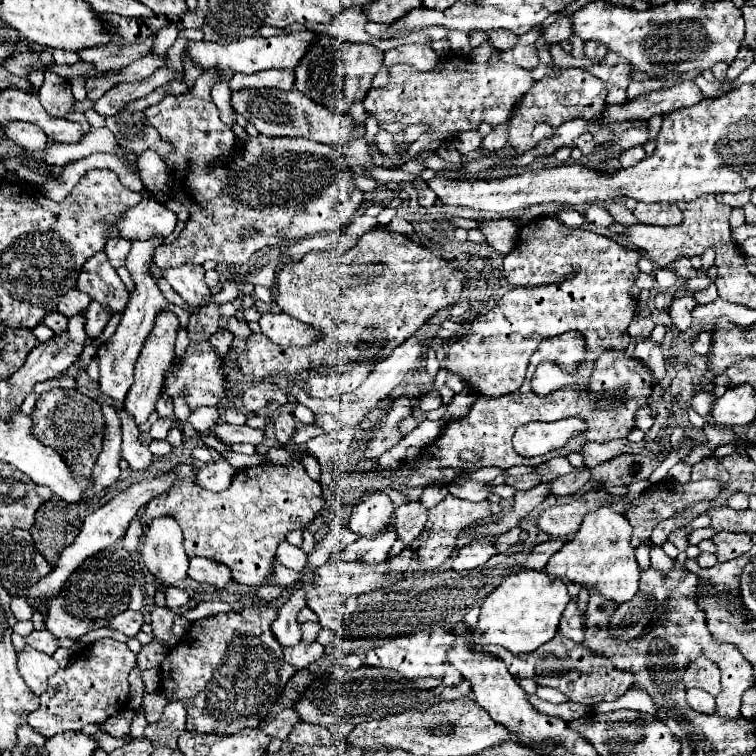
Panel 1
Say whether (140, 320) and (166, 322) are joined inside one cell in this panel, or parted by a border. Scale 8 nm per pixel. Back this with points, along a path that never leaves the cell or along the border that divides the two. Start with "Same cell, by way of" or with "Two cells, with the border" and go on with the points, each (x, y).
Two cells, with the border (146, 340), (150, 330), (154, 327), (154, 320), (163, 309), (170, 309), (174, 312), (178, 317), (180, 327)

